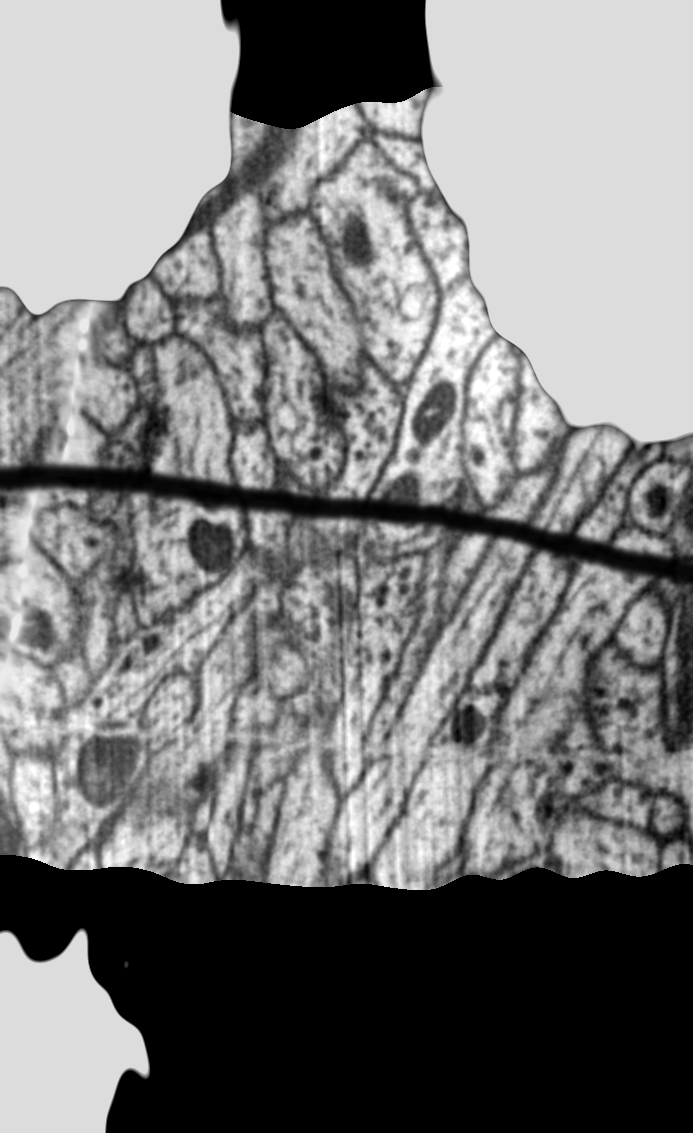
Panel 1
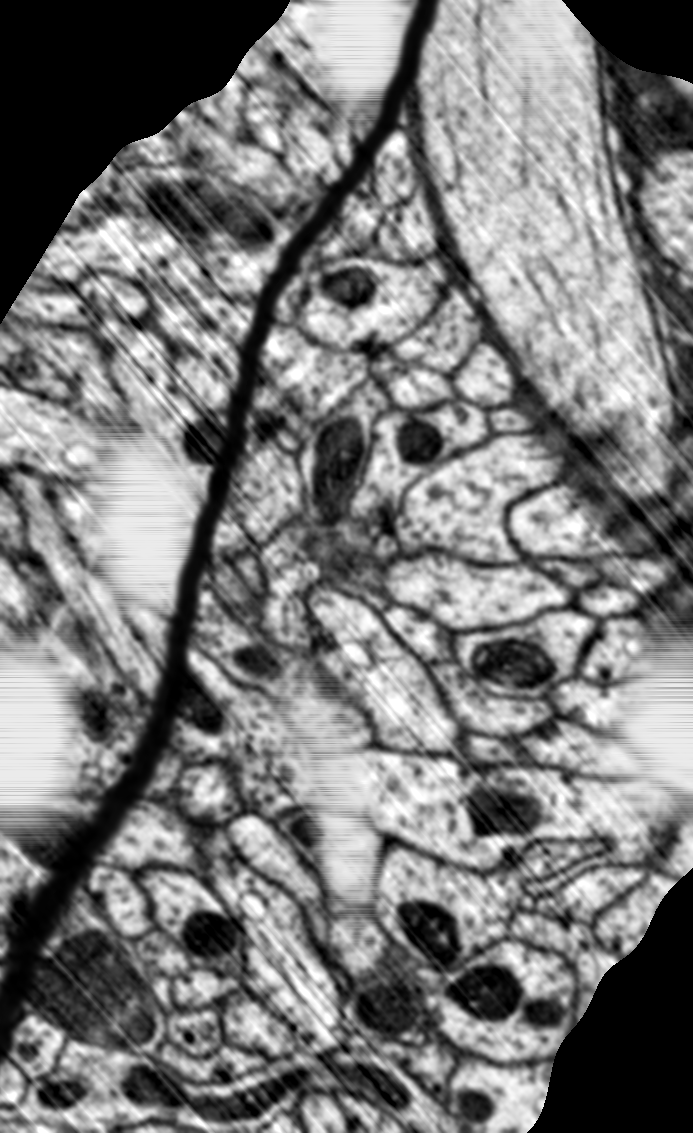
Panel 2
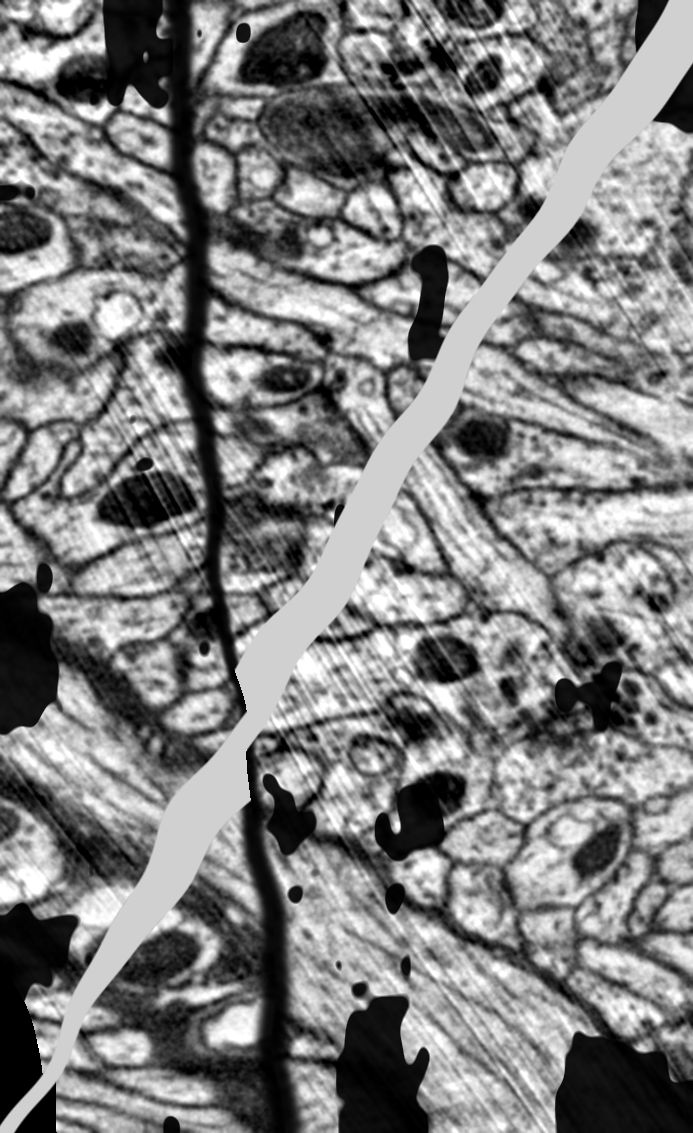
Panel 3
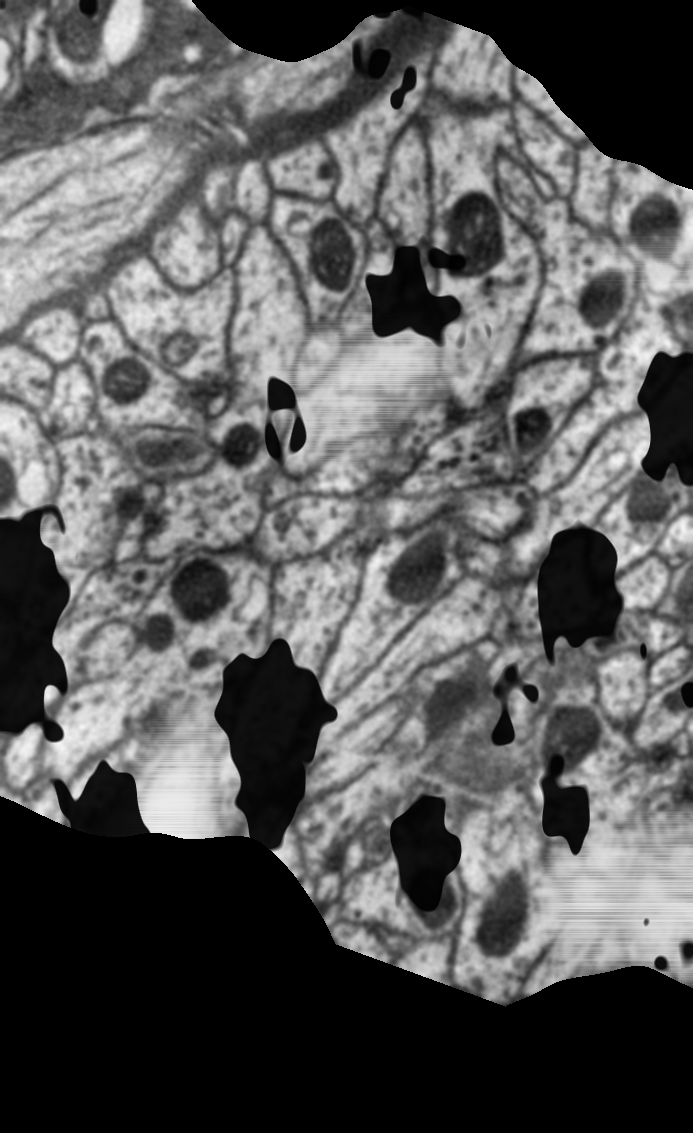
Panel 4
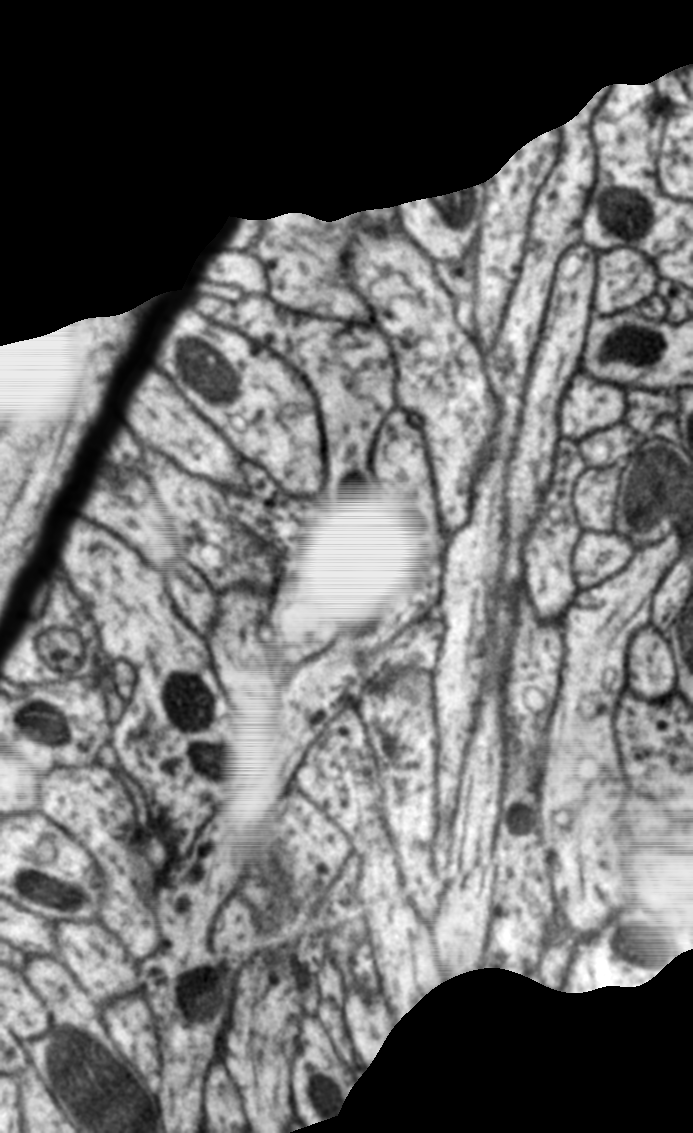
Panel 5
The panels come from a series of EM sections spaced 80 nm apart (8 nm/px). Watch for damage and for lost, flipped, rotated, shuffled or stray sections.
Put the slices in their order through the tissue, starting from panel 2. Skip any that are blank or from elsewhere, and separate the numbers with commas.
2, 4, 3, 5, 1

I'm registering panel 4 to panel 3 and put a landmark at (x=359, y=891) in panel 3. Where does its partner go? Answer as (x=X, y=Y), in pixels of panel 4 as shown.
(x=56, y=288)

